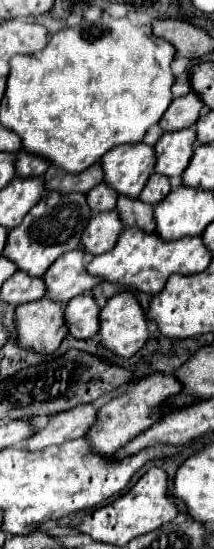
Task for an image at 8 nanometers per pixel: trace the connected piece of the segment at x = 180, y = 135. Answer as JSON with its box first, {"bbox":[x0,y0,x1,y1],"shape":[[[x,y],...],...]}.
{"bbox":[155,128,195,178],"shape":[[[193,128],[165,132],[155,144],[155,172],[167,178],[179,178],[191,160],[195,140]]]}

